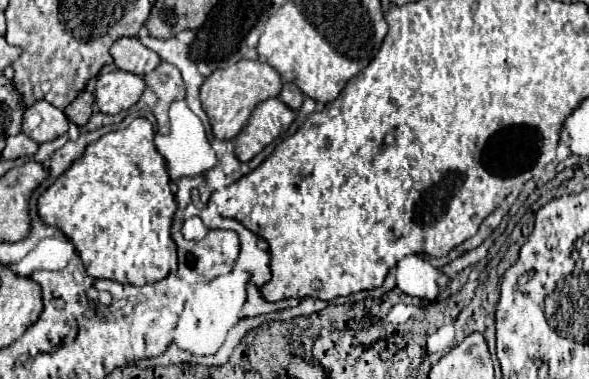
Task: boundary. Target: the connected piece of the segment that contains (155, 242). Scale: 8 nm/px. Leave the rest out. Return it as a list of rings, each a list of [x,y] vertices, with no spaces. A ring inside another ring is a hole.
[[[147,118],[101,136],[39,198],[41,220],[63,230],[93,278],[143,286],[177,270],[177,244],[171,238],[177,200],[153,136]]]

